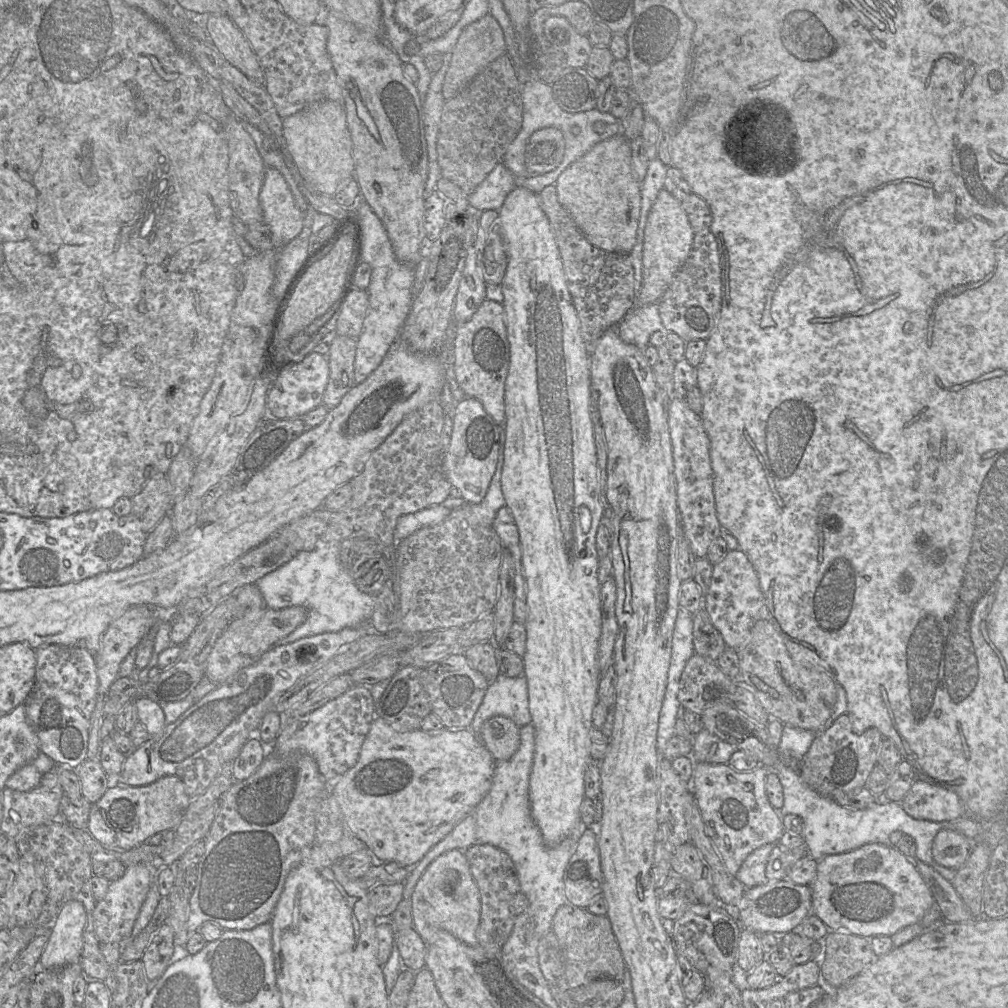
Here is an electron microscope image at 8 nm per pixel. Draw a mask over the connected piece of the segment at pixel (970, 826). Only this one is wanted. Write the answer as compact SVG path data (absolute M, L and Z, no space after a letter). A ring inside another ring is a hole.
M778 762L772 770L778 775L783 788L784 804L778 810L779 814L782 818L788 814L795 814L802 818L805 845L809 855L817 861L827 855L852 851L868 843L890 846L892 845L890 834L894 831L900 831L914 839L916 860L933 867L951 882L955 877L956 870L938 864L932 857L932 844L936 834L940 830L951 829L973 839L982 831L982 822L975 818L962 816L955 820L943 822L918 820L908 815L901 803L885 801L881 797L878 797L877 801L866 809L850 809L839 805L833 798L820 796L803 782L798 770L793 770L784 762Z

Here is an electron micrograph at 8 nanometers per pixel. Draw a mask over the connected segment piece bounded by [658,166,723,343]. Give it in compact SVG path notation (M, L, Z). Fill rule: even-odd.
M668 166L664 187L675 199L677 199L686 212L693 231L693 243L684 264L676 273L669 288L658 301L660 318L666 332L676 333L686 343L695 339L707 340L716 327L723 298L721 255L719 253L716 237L711 231L711 211L707 203L692 191L681 171L676 167Z

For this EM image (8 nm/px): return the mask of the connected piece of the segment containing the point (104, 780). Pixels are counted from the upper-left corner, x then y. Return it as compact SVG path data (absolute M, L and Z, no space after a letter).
M86 759L74 771L82 784L82 796L92 804L97 802L109 787L109 776L99 759Z

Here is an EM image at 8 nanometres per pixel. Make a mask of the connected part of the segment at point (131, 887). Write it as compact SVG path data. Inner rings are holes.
M133 864L126 866L122 877L109 883L106 895L96 902L93 913L95 933L100 944L121 943L130 936L157 871L147 864Z

